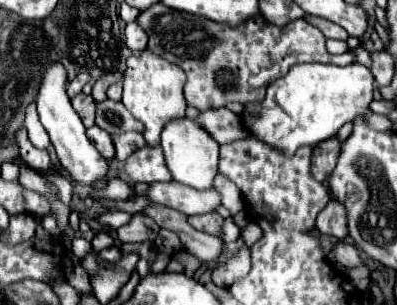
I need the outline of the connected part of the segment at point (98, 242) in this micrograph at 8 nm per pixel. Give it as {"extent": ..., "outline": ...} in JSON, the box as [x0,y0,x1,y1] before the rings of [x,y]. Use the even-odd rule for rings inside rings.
{"extent":[93,232,115,252],"outline":[[[101,232],[101,234],[97,234],[95,238],[93,238],[93,248],[95,248],[95,252],[101,252],[101,250],[105,250],[105,248],[109,248],[109,246],[113,246],[115,244],[115,240],[109,236],[109,234],[105,234],[105,232]]]}

